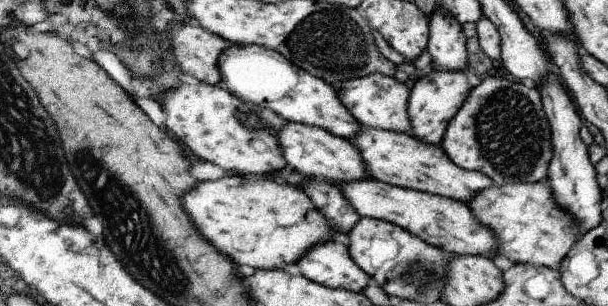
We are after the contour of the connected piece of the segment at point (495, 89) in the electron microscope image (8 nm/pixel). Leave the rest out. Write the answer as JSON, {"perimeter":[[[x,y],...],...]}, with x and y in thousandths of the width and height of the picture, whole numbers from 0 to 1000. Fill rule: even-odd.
{"perimeter":[[[814,248],[798,255],[775,291],[758,359],[738,399],[732,444],[722,474],[752,542],[771,559],[794,562],[817,608],[849,595],[854,601],[898,595],[903,569],[900,552],[910,516],[906,418],[885,291],[868,288],[857,268],[844,275],[837,261],[824,261],[824,252]]]}

